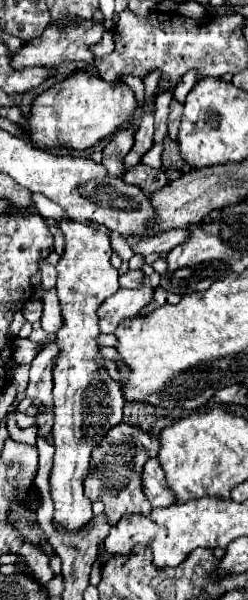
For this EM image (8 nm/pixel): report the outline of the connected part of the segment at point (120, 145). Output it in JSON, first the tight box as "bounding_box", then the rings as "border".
{"bounding_box":[104,123,134,177],"border":[[[128,123],[124,127],[120,127],[120,131],[116,131],[110,139],[110,143],[104,147],[104,167],[108,169],[110,177],[122,177],[124,173],[124,163],[122,157],[126,157],[126,153],[132,149],[134,145],[134,125]]]}

